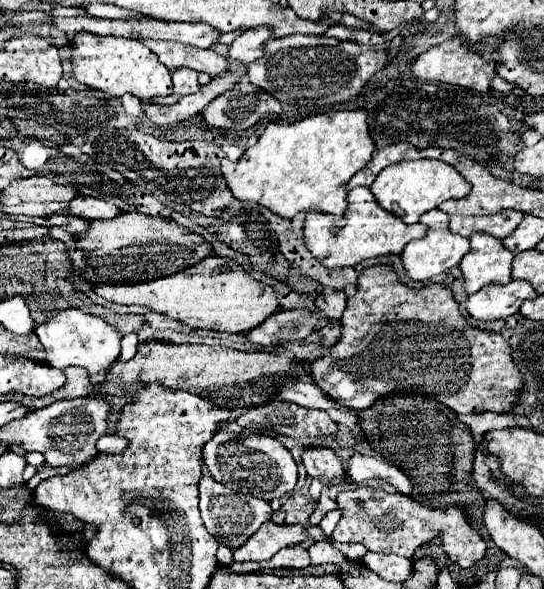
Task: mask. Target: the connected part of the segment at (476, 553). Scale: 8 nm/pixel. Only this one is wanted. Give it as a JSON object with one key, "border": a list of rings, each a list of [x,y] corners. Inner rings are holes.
{"border":[[[359,487],[355,491],[341,491],[339,497],[335,499],[337,509],[341,509],[341,519],[337,523],[332,539],[341,543],[361,543],[365,545],[369,551],[377,551],[377,553],[397,553],[403,557],[413,557],[413,551],[417,547],[421,547],[423,543],[429,543],[433,539],[441,539],[447,557],[457,563],[459,567],[471,567],[473,563],[477,563],[479,559],[483,559],[485,555],[485,545],[481,535],[469,525],[467,515],[463,513],[463,509],[459,507],[449,507],[445,511],[441,509],[429,509],[417,501],[413,501],[411,497],[403,497],[401,493],[385,493],[383,489],[371,489],[371,487]]]}

